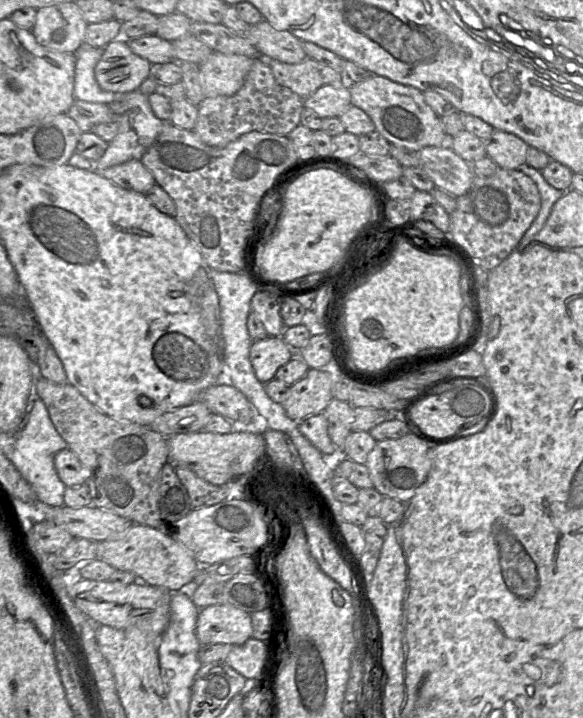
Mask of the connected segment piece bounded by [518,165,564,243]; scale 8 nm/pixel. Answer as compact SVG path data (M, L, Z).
M522 165L518 170L521 170L535 182L541 196L540 211L522 238L522 243L528 243L541 231L552 211L553 206L563 196L564 192L551 186L538 169L532 168L529 165Z

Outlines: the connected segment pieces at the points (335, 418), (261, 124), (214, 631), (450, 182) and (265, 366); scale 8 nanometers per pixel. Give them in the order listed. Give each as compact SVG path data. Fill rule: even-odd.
M332 398L323 411L328 422L328 435L338 452L344 455L344 444L347 436L352 432L351 426L354 421L354 407L336 398Z
M254 60L243 86L231 96L205 98L198 106L198 119L192 131L207 145L222 148L243 134L258 131L287 136L300 124L303 99L279 85L267 60Z
M229 604L200 609L196 623L196 636L200 645L244 644L253 635L249 613Z
M425 147L419 151L419 166L431 178L435 187L460 197L475 178L472 165L450 147Z
M267 337L253 342L250 348L250 361L256 378L262 384L275 379L277 370L295 356L282 337Z

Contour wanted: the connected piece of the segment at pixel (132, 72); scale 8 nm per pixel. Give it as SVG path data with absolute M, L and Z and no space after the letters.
M125 38L110 42L95 67L95 79L100 88L115 93L137 91L153 74L153 65L134 54Z

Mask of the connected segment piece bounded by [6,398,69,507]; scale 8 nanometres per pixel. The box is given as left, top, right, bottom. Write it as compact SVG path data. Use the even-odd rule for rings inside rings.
M39 398L35 401L24 428L17 430L12 445L6 451L6 456L31 486L40 505L64 506L66 486L54 467L54 457L63 449L69 449L68 444L57 432L44 402Z

